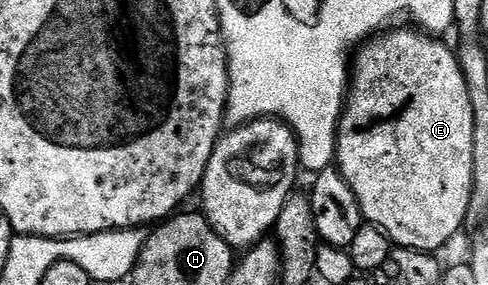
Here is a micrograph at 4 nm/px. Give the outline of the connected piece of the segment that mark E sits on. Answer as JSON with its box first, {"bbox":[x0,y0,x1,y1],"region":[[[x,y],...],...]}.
{"bbox":[336,27,472,253],"region":[[[409,27],[410,29],[394,29],[389,31],[379,32],[377,35],[371,36],[369,40],[365,42],[353,54],[352,57],[352,72],[350,74],[350,83],[348,86],[348,92],[346,94],[346,104],[342,107],[342,117],[338,121],[338,144],[336,146],[336,168],[342,177],[348,183],[348,187],[352,187],[352,191],[356,195],[356,199],[360,203],[360,211],[363,218],[371,225],[377,225],[379,229],[383,229],[385,233],[390,236],[391,242],[395,246],[404,249],[419,249],[425,253],[431,251],[438,251],[441,245],[446,245],[458,232],[462,229],[462,224],[465,226],[468,221],[468,214],[470,212],[470,196],[472,195],[472,102],[468,100],[468,83],[464,83],[464,75],[460,71],[460,63],[458,62],[457,52],[453,48],[450,49],[442,42],[437,36],[431,35],[425,31],[419,31],[417,28]]]}

